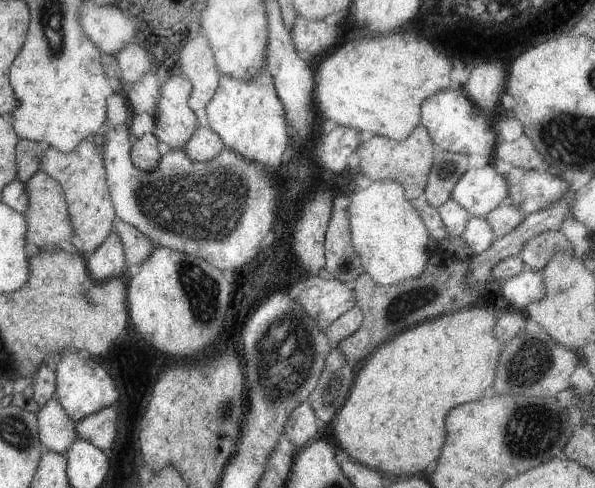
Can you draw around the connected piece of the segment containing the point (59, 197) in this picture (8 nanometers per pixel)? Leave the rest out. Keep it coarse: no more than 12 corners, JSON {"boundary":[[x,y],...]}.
{"boundary":[[43,170],[23,182],[26,242],[74,237],[58,183]]}

